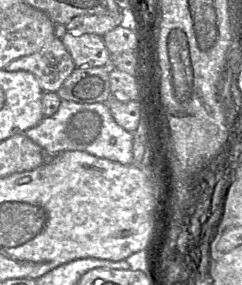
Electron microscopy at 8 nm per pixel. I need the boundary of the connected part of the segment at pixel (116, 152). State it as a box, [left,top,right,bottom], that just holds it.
[24,100,133,165]

